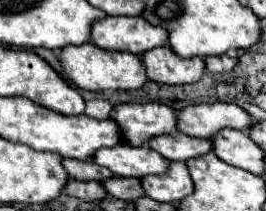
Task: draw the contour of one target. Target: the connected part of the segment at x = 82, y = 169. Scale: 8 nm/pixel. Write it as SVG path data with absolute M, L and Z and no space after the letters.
M62 158L62 166L64 166L66 174L68 174L70 178L74 178L74 180L84 180L84 182L86 182L86 180L98 180L98 182L102 182L102 180L106 180L106 178L112 176L112 172L108 172L106 168L94 164L92 160L80 162L80 160Z

